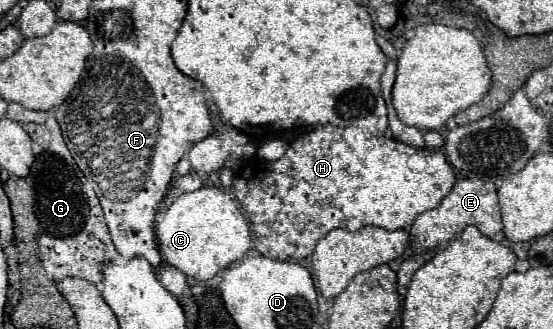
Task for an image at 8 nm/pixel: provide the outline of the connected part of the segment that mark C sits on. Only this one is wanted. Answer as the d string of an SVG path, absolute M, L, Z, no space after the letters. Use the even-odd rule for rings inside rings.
M216 169L212 173L198 173L202 177L202 187L198 191L180 191L178 187L180 177L174 178L155 216L155 225L162 259L168 265L180 269L186 277L192 277L202 284L212 283L210 280L216 279L216 282L213 282L219 283L220 291L222 273L228 267L238 265L242 257L256 255L258 251L254 249L248 219L234 205L234 199L222 193L219 187L205 185L204 180L219 170Z

